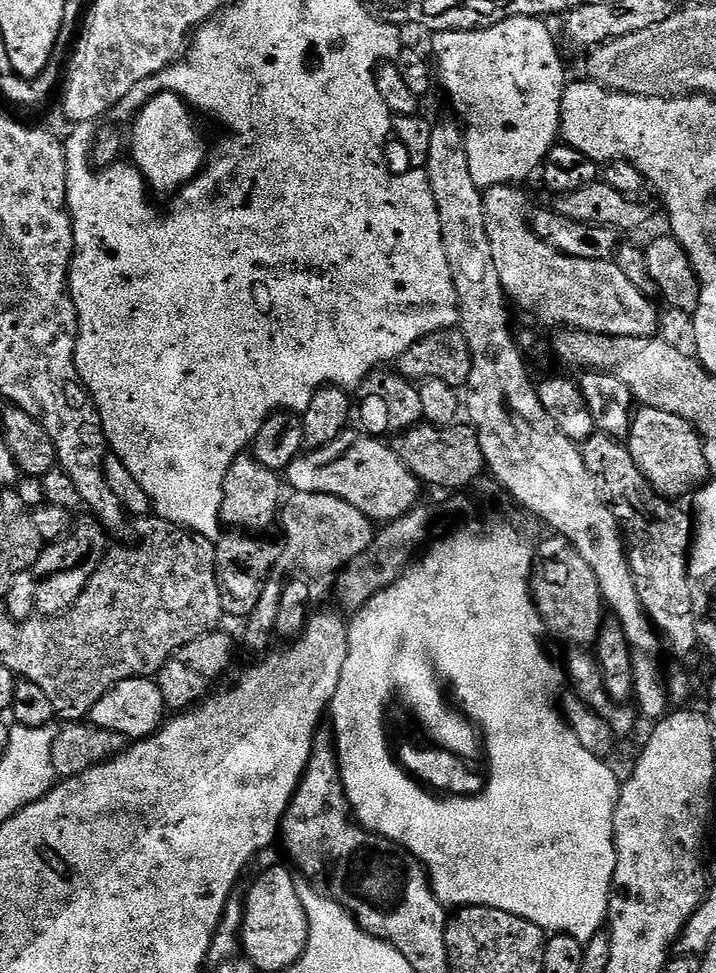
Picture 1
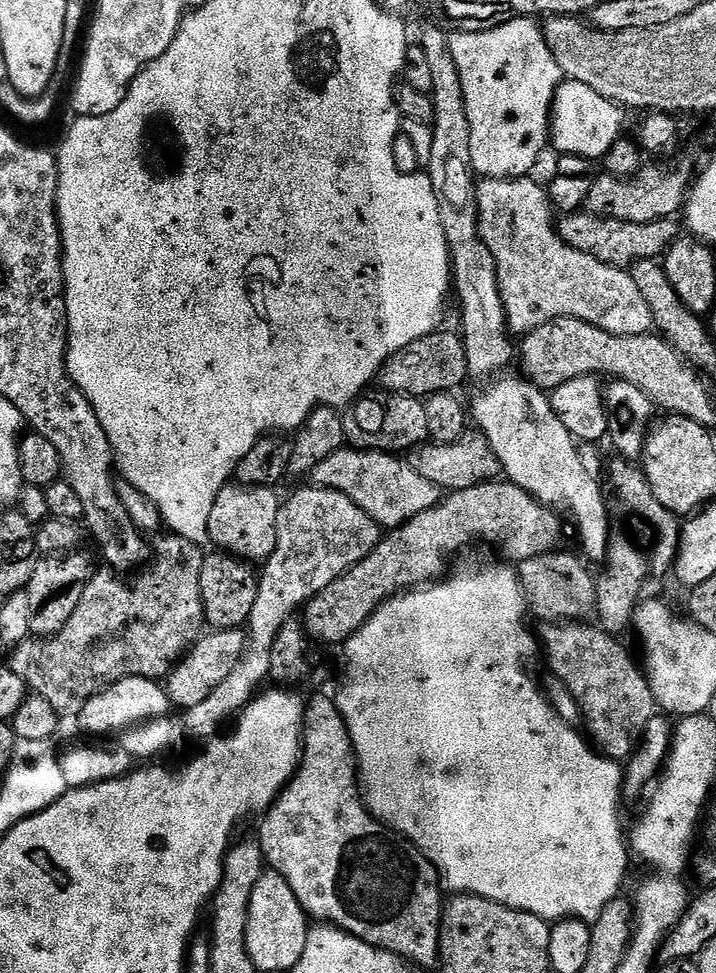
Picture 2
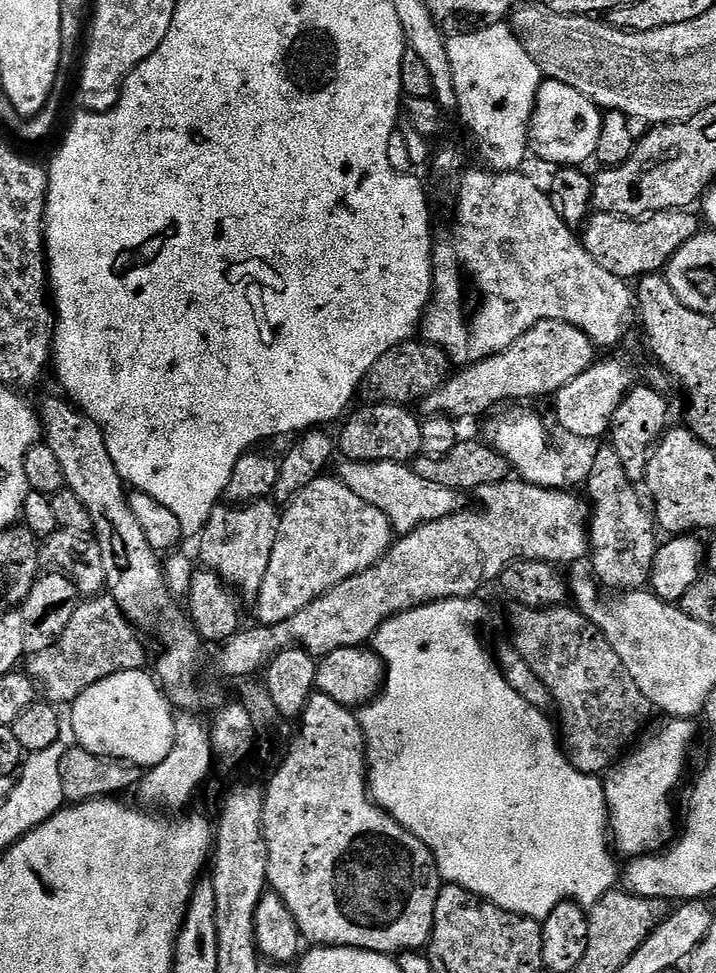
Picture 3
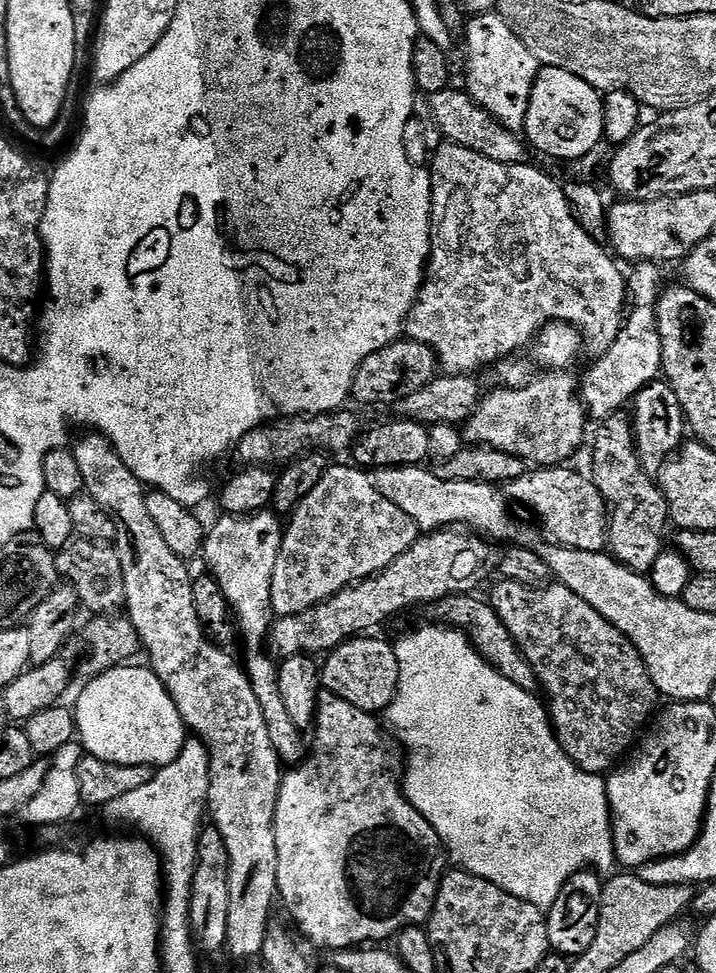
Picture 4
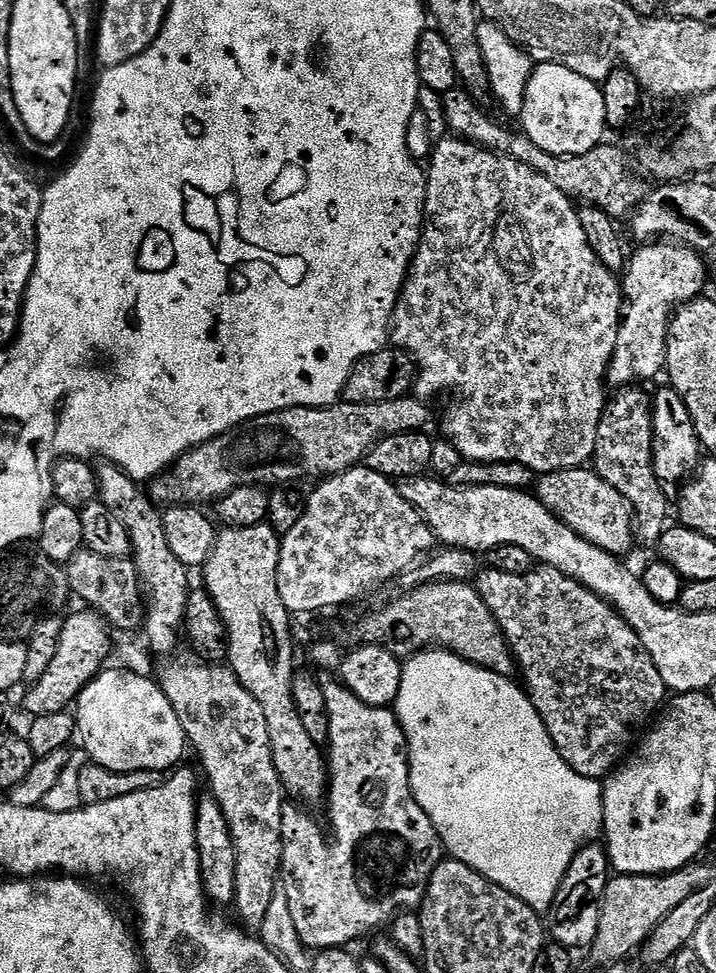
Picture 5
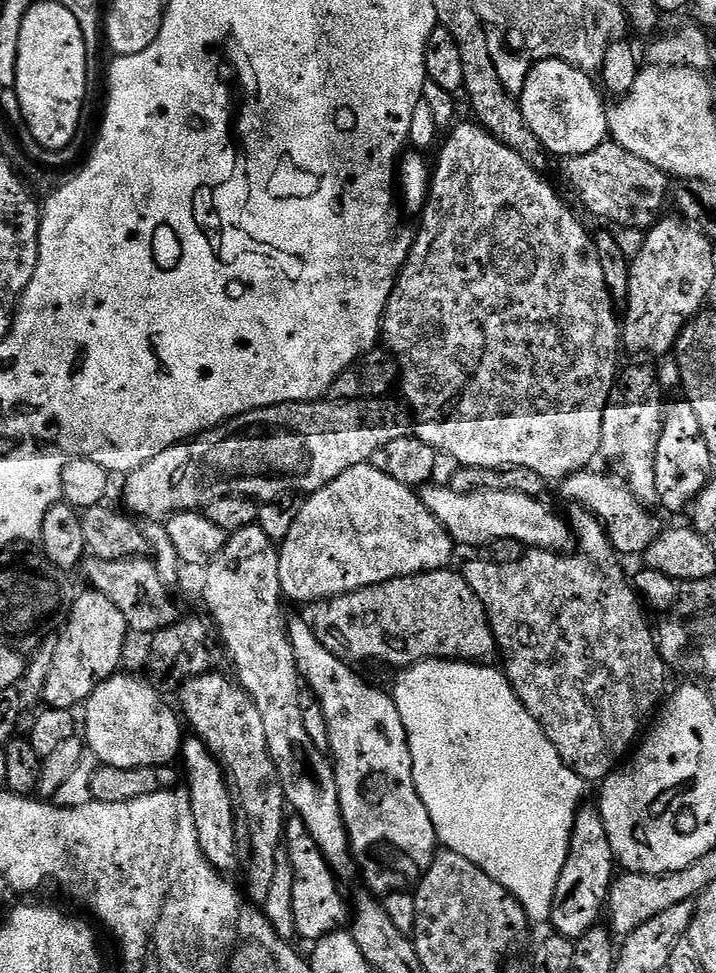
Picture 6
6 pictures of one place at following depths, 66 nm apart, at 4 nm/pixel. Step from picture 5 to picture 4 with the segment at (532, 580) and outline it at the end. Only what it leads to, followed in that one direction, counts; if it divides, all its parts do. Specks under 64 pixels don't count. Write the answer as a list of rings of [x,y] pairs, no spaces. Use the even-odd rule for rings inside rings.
[[[501,579],[499,583],[500,585],[493,590],[492,596],[490,596],[491,606],[497,612],[502,622],[505,623],[506,629],[510,630],[510,634],[513,635],[514,641],[517,642],[524,660],[533,668],[542,692],[545,692],[552,699],[552,702],[548,704],[549,719],[552,721],[556,737],[559,739],[563,752],[586,773],[594,773],[596,775],[607,773],[635,745],[637,738],[641,735],[640,730],[645,723],[646,726],[651,721],[653,714],[657,711],[656,700],[658,701],[658,693],[654,682],[650,678],[650,674],[646,670],[643,658],[641,658],[638,650],[631,642],[614,625],[606,622],[606,618],[602,618],[602,614],[598,614],[598,610],[594,610],[594,606],[590,606],[590,602],[582,602],[582,598],[578,598],[578,594],[574,594],[574,590],[570,590],[565,584],[548,582],[543,586],[533,586],[506,579]]]

